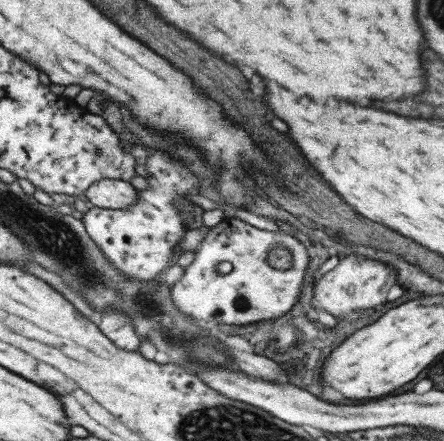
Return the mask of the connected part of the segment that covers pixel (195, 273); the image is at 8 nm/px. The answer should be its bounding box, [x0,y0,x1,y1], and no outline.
[169,215,309,341]

